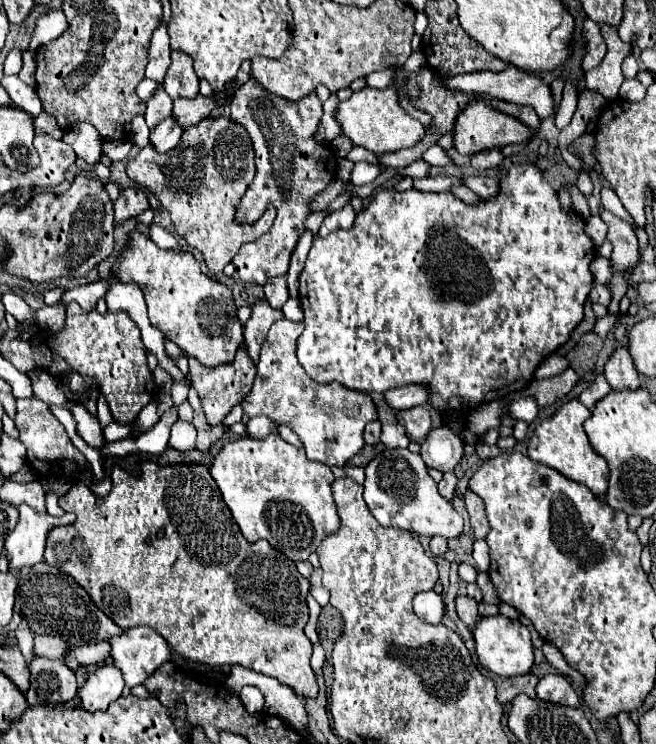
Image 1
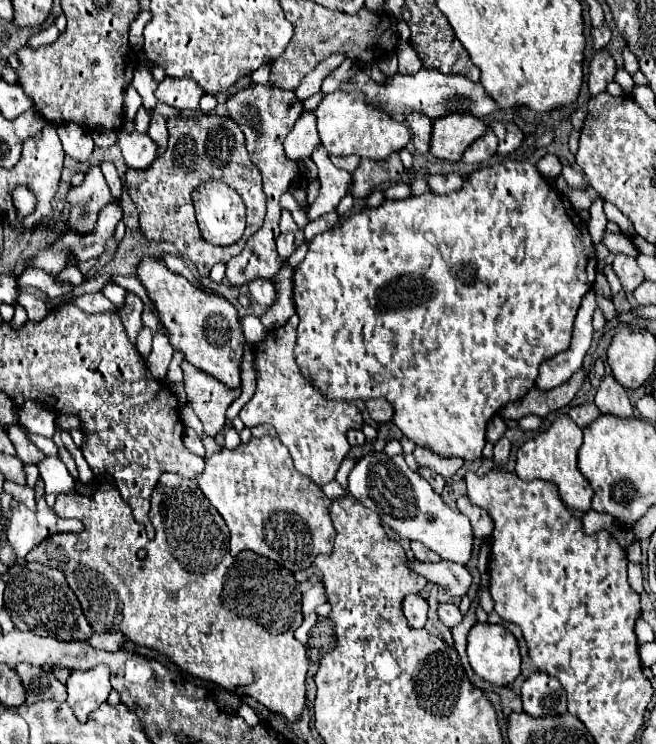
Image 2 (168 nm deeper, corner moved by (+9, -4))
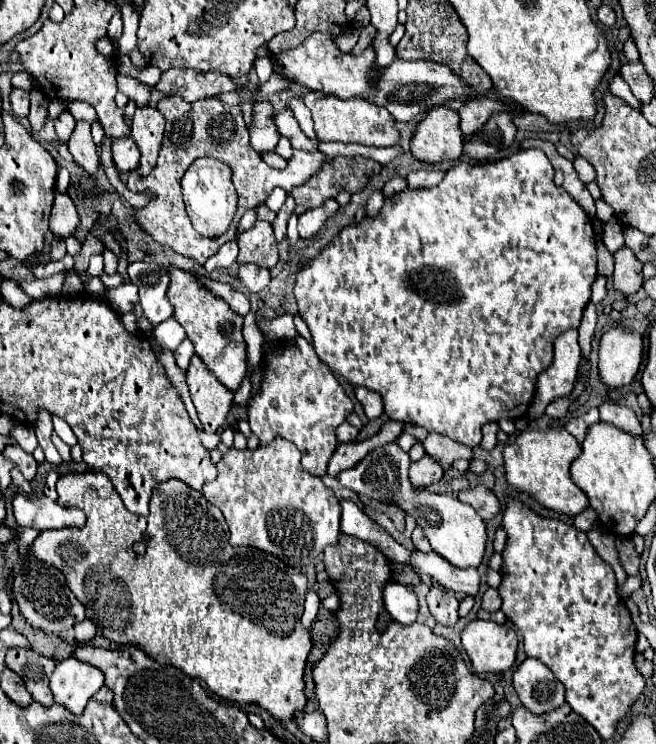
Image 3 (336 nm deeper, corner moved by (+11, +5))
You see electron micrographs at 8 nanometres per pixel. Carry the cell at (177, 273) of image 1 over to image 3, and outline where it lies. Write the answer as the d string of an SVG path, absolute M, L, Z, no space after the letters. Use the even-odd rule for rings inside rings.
M168 268L172 282L168 290L168 300L174 306L174 318L184 326L188 338L194 342L196 354L206 362L206 366L212 370L212 374L228 388L238 390L238 386L248 376L248 358L246 358L246 342L242 338L242 316L232 312L220 296L212 294L208 288L204 288L192 274L180 270L180 268Z

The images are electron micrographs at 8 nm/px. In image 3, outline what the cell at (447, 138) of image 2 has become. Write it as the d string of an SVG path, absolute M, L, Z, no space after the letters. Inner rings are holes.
M446 106L432 108L416 124L410 152L416 160L426 164L458 160L462 156L462 132L458 128L458 114Z

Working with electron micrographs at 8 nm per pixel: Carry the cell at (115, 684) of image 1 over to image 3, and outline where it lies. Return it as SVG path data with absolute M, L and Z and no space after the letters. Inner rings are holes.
M64 658L56 662L50 676L50 690L54 702L68 708L72 714L84 712L92 694L96 694L104 684L104 674L96 672L94 666L84 664L74 658Z

